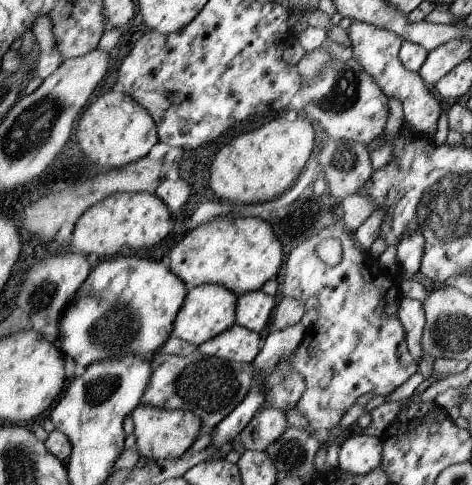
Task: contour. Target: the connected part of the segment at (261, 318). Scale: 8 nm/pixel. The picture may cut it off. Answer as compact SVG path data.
M262 290L242 294L235 307L235 324L259 334L266 328L276 306L275 298Z

